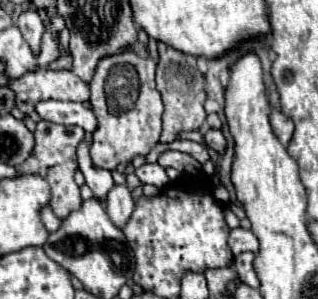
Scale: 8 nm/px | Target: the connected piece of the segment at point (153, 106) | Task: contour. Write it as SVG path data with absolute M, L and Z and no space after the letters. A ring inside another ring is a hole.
M132 48L122 50L120 54L112 54L112 56L104 56L98 62L96 74L90 82L90 104L92 110L98 118L98 128L94 132L94 144L92 144L92 162L98 168L106 168L112 170L118 164L128 164L136 154L148 154L152 150L152 146L158 142L160 138L160 116L162 116L162 96L156 90L156 82L154 82L154 72L156 72L156 62L152 58L142 58L138 54L134 54ZM114 66L130 66L130 70L126 70L126 74L134 74L134 78L124 78L118 82L122 84L122 88L126 86L126 92L106 92L106 80L108 80L108 70Z

